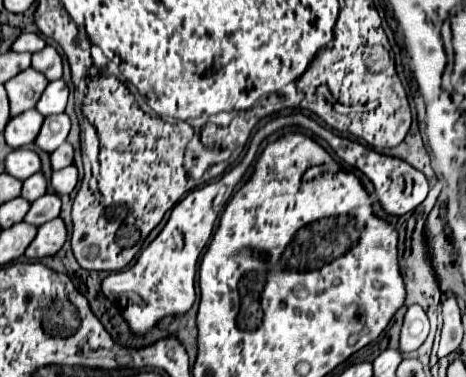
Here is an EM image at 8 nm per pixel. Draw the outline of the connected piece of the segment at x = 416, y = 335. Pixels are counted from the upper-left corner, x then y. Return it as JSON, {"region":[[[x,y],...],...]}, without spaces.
{"region":[[[419,304],[409,306],[405,320],[403,320],[403,328],[401,328],[401,352],[413,352],[417,350],[425,338],[429,334],[429,320],[427,314],[423,312],[423,308]]]}

